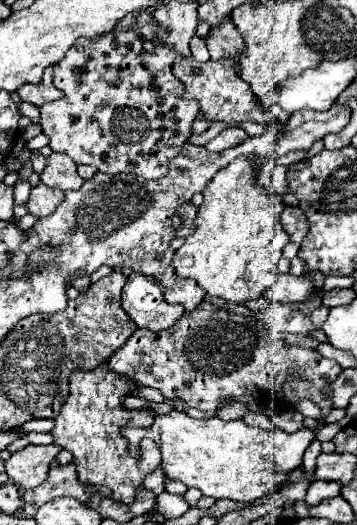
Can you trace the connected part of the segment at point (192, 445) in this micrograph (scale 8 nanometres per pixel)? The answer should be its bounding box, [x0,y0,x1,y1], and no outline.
[121,410,315,502]

